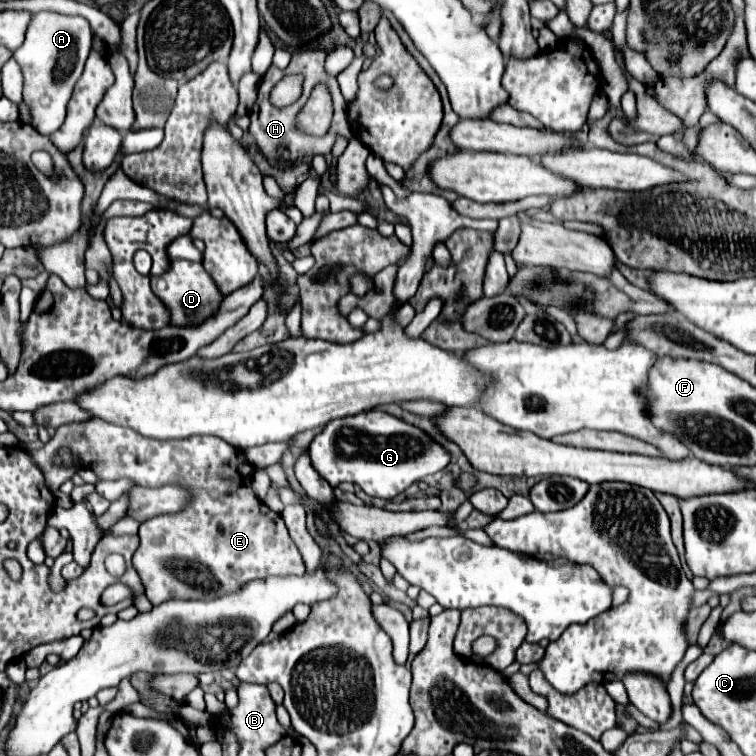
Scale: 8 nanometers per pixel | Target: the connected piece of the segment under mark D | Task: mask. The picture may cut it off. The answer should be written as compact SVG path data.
M174 260L172 268L166 274L154 278L154 294L158 294L158 298L162 298L162 302L166 302L166 306L170 308L170 314L172 314L170 324L174 326L194 326L204 322L218 310L224 298L216 290L212 278L200 266L200 262L190 264L188 260Z

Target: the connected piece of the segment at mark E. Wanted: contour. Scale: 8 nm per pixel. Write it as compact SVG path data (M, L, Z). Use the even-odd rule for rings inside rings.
M90 418L84 422L64 424L62 428L56 430L56 436L46 446L42 446L40 450L26 448L26 452L30 454L34 464L42 470L46 478L46 486L52 492L58 492L60 486L82 468L94 470L94 474L100 480L128 478L134 484L148 486L148 488L174 484L190 490L190 502L186 504L184 510L150 518L142 522L138 530L140 546L134 552L132 562L144 584L144 594L154 606L162 604L164 600L214 600L240 590L250 580L268 578L268 576L302 576L304 572L302 556L296 544L292 542L282 516L270 510L252 492L254 466L248 462L242 450L230 446L222 438L190 436L184 440L152 440L152 438L140 436L130 428L102 422L98 418ZM62 448L74 454L72 468L64 470L62 466L54 464L54 456Z

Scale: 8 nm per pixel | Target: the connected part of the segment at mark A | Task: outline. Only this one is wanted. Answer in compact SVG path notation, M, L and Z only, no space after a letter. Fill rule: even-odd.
M36 12L26 30L24 44L14 52L24 74L24 100L28 106L58 106L60 126L66 118L66 104L74 84L82 76L92 46L92 30L82 16L64 16L54 12Z

